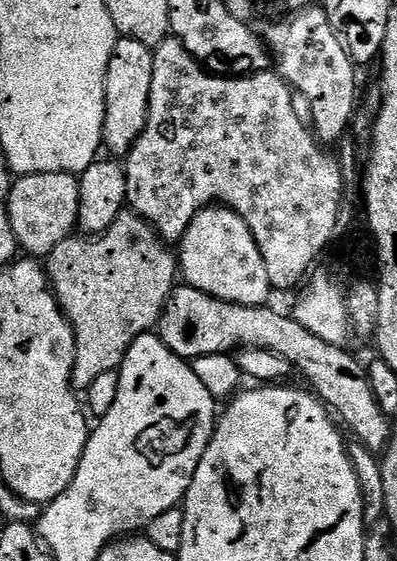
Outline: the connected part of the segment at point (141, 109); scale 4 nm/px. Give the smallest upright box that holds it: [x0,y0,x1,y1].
[102,36,154,159]

